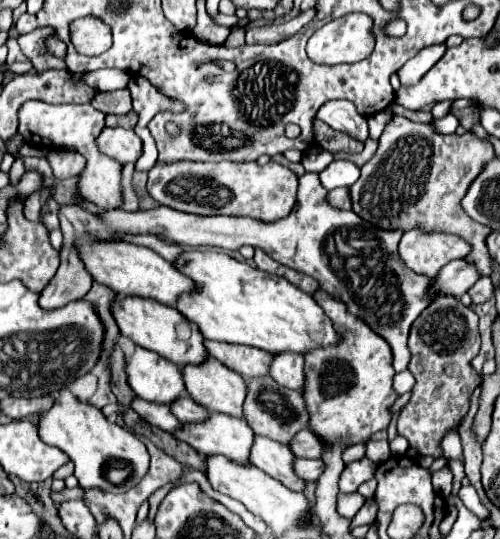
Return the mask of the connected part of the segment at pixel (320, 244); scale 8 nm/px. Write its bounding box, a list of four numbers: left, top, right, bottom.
[40,173,434,371]

